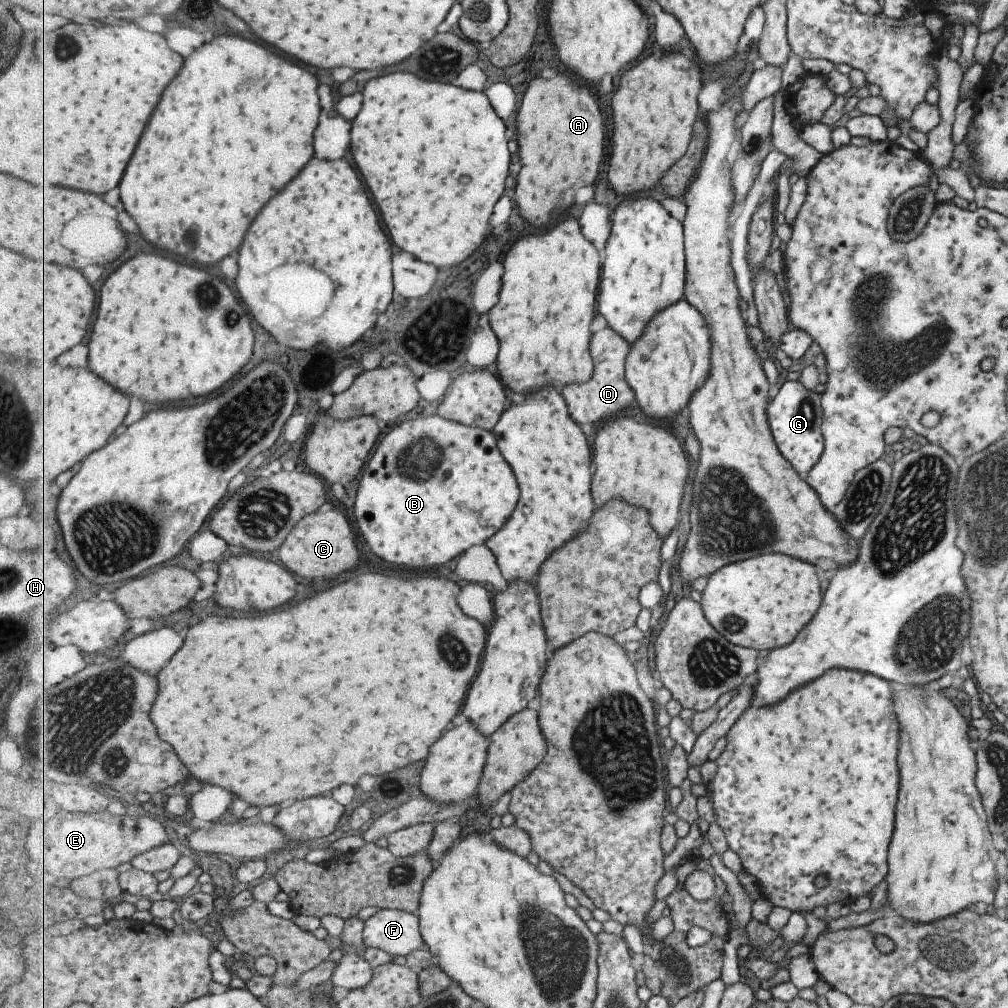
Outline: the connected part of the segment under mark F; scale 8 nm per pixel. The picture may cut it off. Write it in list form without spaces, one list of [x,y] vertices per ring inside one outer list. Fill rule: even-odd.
[[[399,908],[382,909],[365,921],[365,944],[405,958],[426,948],[418,914]]]

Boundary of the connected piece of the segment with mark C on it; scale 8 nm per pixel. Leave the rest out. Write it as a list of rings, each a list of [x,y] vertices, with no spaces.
[[[333,510],[333,512],[319,512],[313,514],[309,518],[305,518],[305,522],[298,525],[297,530],[293,530],[293,534],[289,536],[289,542],[285,542],[285,546],[281,546],[281,560],[279,560],[289,571],[295,572],[303,578],[337,578],[339,574],[351,570],[357,566],[361,554],[357,550],[357,542],[355,542],[355,532],[347,520],[347,516],[341,516],[341,510]]]

